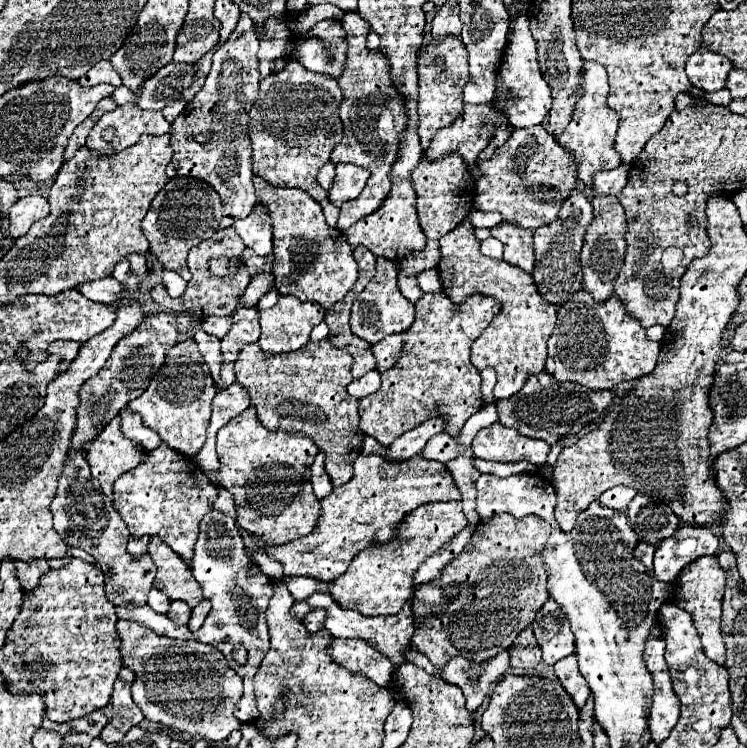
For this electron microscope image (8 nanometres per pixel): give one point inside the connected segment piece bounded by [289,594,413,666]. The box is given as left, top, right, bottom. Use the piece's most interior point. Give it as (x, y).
(389, 633)

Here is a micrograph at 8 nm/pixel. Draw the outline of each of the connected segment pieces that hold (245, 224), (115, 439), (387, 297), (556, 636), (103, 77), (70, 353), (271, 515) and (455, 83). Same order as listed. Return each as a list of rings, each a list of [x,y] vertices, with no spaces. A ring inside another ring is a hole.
[[[257,204],[247,218],[235,220],[233,228],[243,238],[245,246],[259,256],[267,256],[273,248],[273,224],[267,206]]]
[[[115,416],[95,440],[87,442],[85,456],[91,466],[91,474],[101,482],[101,490],[111,494],[113,482],[143,462],[147,452],[119,432],[119,416]]]
[[[379,258],[375,276],[369,280],[365,290],[353,302],[353,308],[351,308],[351,330],[353,330],[353,334],[367,340],[369,344],[375,344],[389,334],[405,332],[413,324],[413,318],[415,318],[413,304],[397,288],[397,262]]]
[[[549,598],[541,606],[531,628],[537,636],[537,644],[543,650],[545,664],[555,664],[557,660],[575,652],[575,638],[571,632],[571,624],[561,612],[561,606],[555,604],[553,598]]]
[[[109,60],[97,62],[85,76],[79,78],[81,86],[95,86],[95,84],[101,84],[101,82],[107,82],[107,84],[113,84],[113,86],[121,86],[121,78],[113,70]]]
[[[55,340],[55,342],[49,346],[47,354],[49,354],[49,356],[59,356],[59,358],[61,358],[61,372],[67,372],[67,368],[69,368],[69,364],[73,362],[79,346],[81,346],[79,342],[71,342],[71,340]]]
[[[247,408],[243,414],[231,418],[217,432],[221,468],[215,480],[233,494],[239,526],[271,544],[291,542],[309,534],[319,518],[319,500],[309,482],[309,466],[317,452],[315,442],[307,436],[261,426],[255,408]]]
[[[457,36],[431,40],[417,54],[419,68],[419,138],[421,148],[427,150],[437,130],[449,126],[463,114],[463,86],[471,80],[467,50]]]

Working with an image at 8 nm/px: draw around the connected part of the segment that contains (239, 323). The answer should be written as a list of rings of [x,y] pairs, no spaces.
[[[239,308],[232,316],[232,326],[221,340],[224,362],[233,362],[233,378],[236,380],[234,363],[239,342],[256,343],[259,340],[259,310],[257,308]]]

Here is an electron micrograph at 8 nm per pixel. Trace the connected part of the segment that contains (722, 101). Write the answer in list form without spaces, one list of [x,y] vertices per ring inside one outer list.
[[[719,90],[719,92],[707,92],[705,94],[705,100],[707,102],[713,102],[713,104],[719,104],[719,106],[729,106],[731,96],[729,96],[727,90]]]

